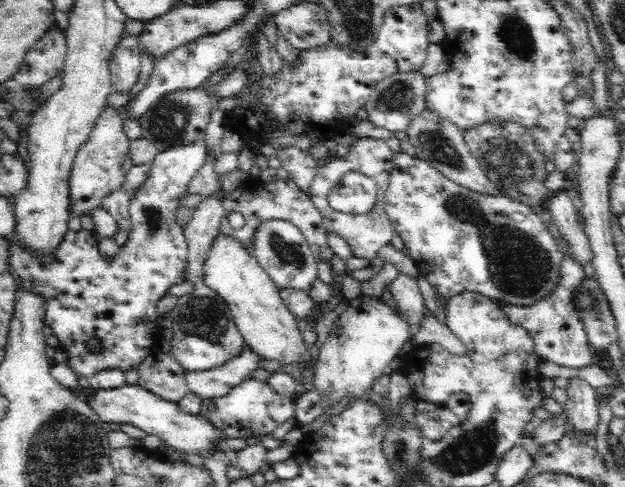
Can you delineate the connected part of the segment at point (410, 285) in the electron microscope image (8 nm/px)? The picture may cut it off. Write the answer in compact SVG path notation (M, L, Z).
M398 270L397 276L393 278L389 287L396 304L400 306L400 309L409 319L411 330L414 333L417 326L419 326L417 322L423 316L424 303L423 296L417 285L417 277L404 270Z

